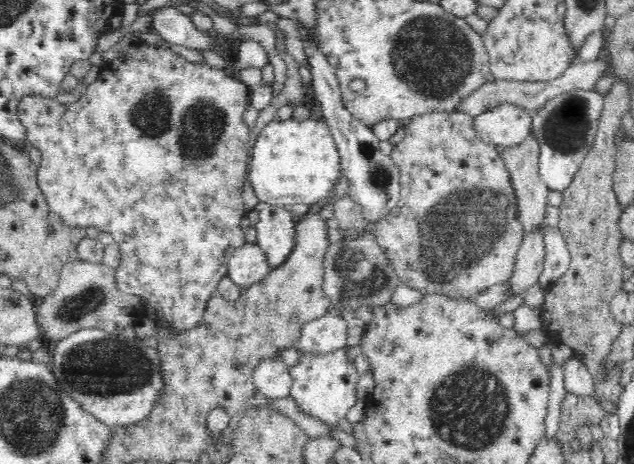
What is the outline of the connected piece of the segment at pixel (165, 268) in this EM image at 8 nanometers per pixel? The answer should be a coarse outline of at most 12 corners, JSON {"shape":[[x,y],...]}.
{"shape":[[140,40],[17,113],[185,332],[247,244],[249,87]]}

